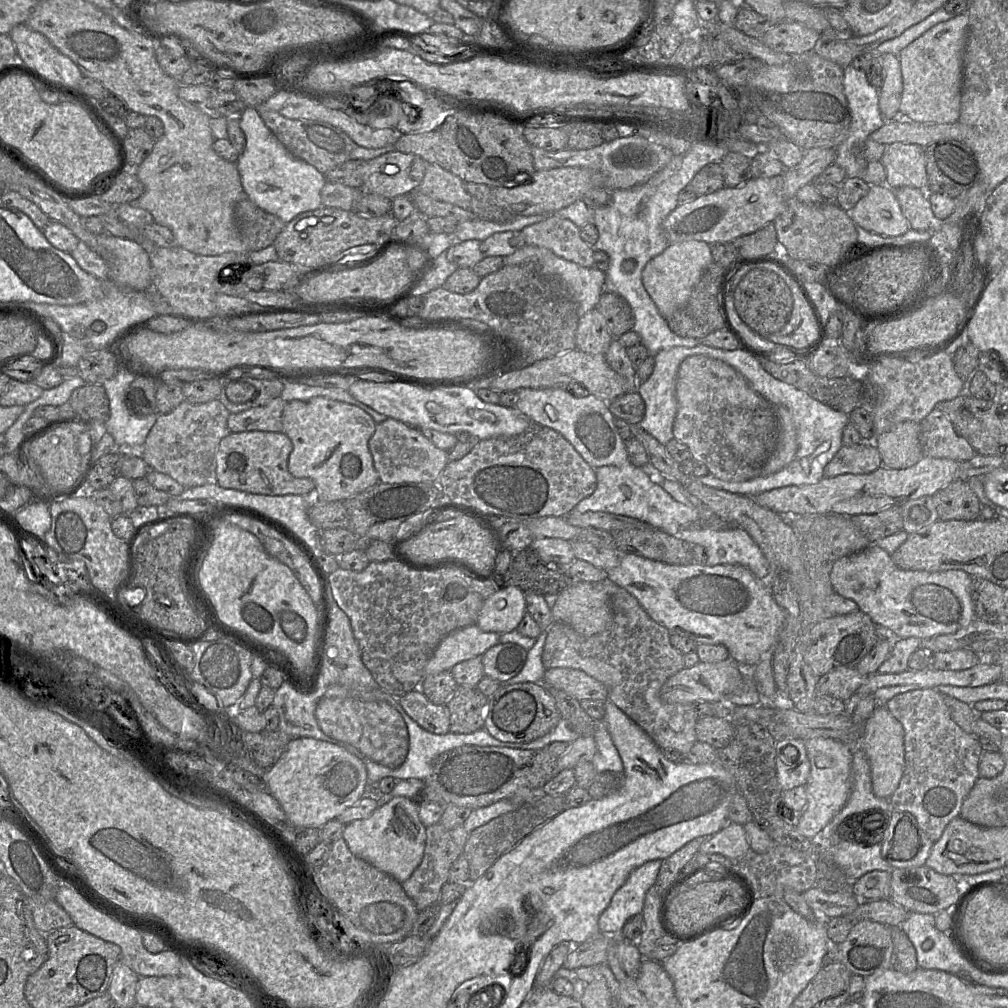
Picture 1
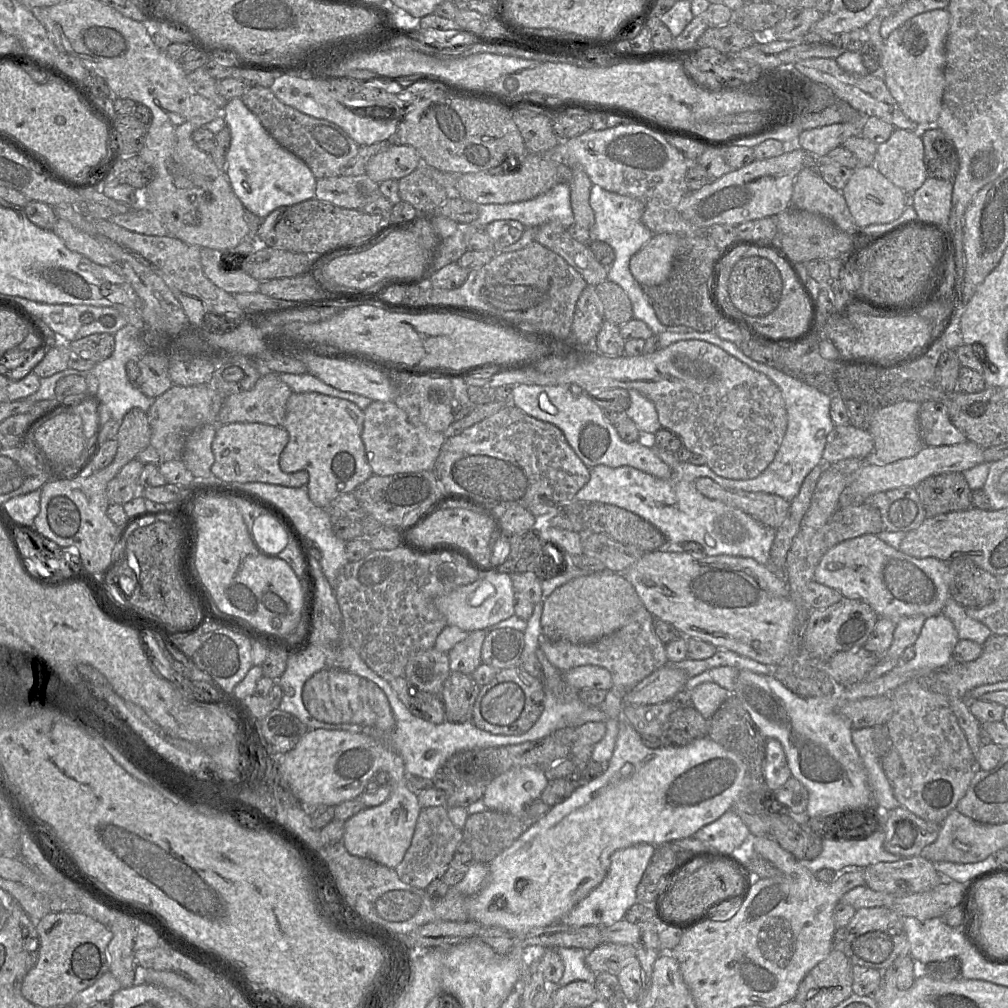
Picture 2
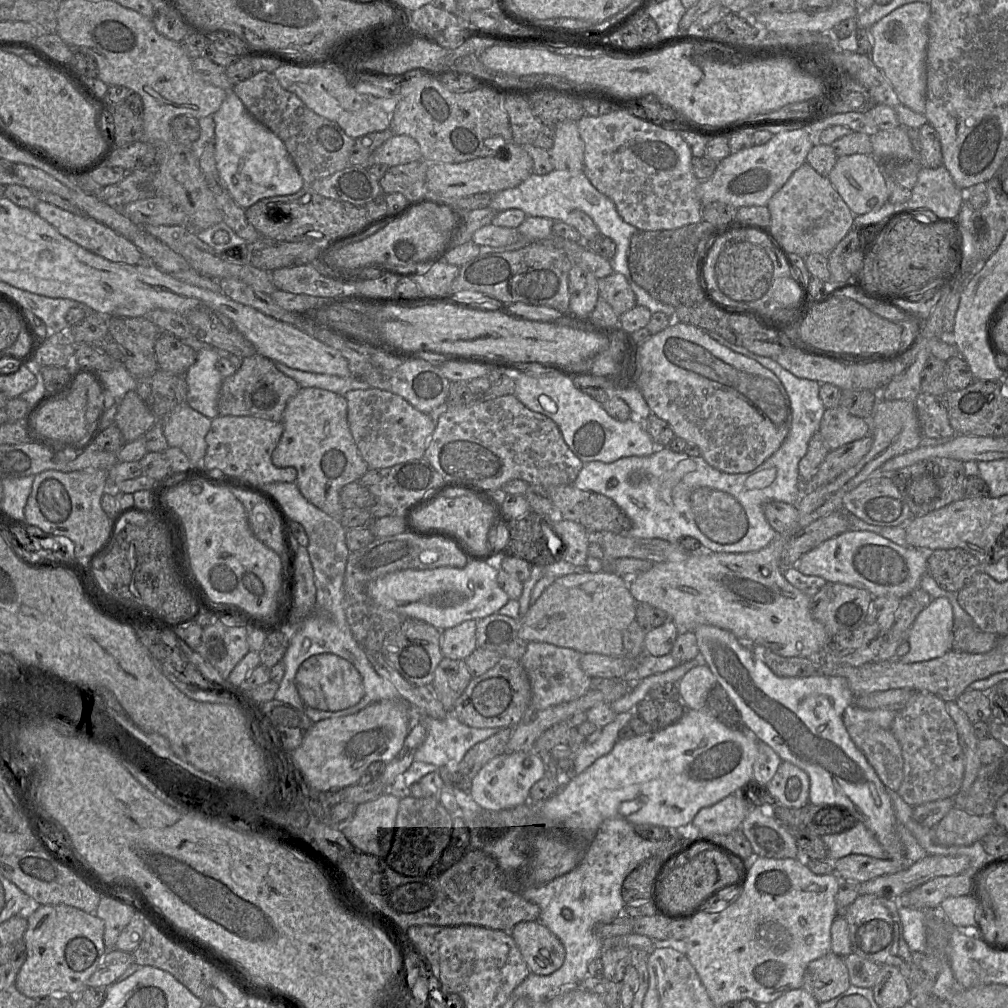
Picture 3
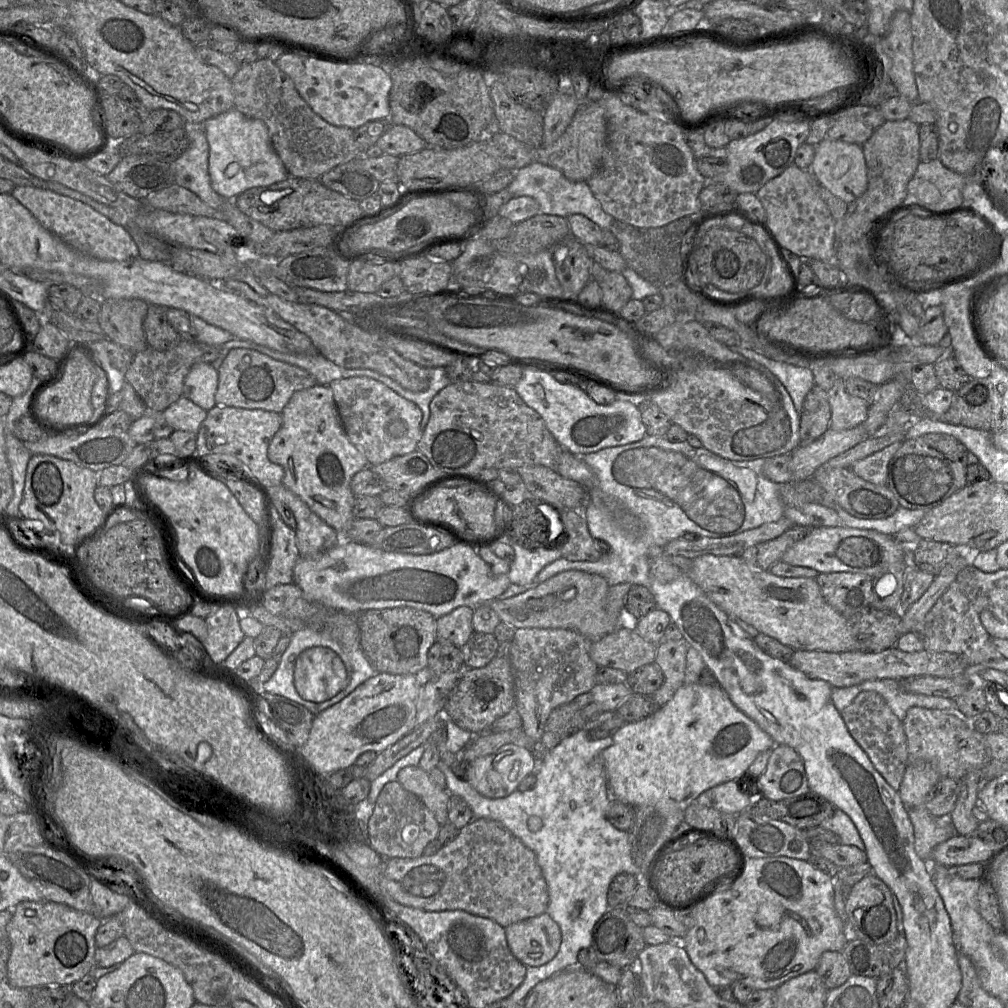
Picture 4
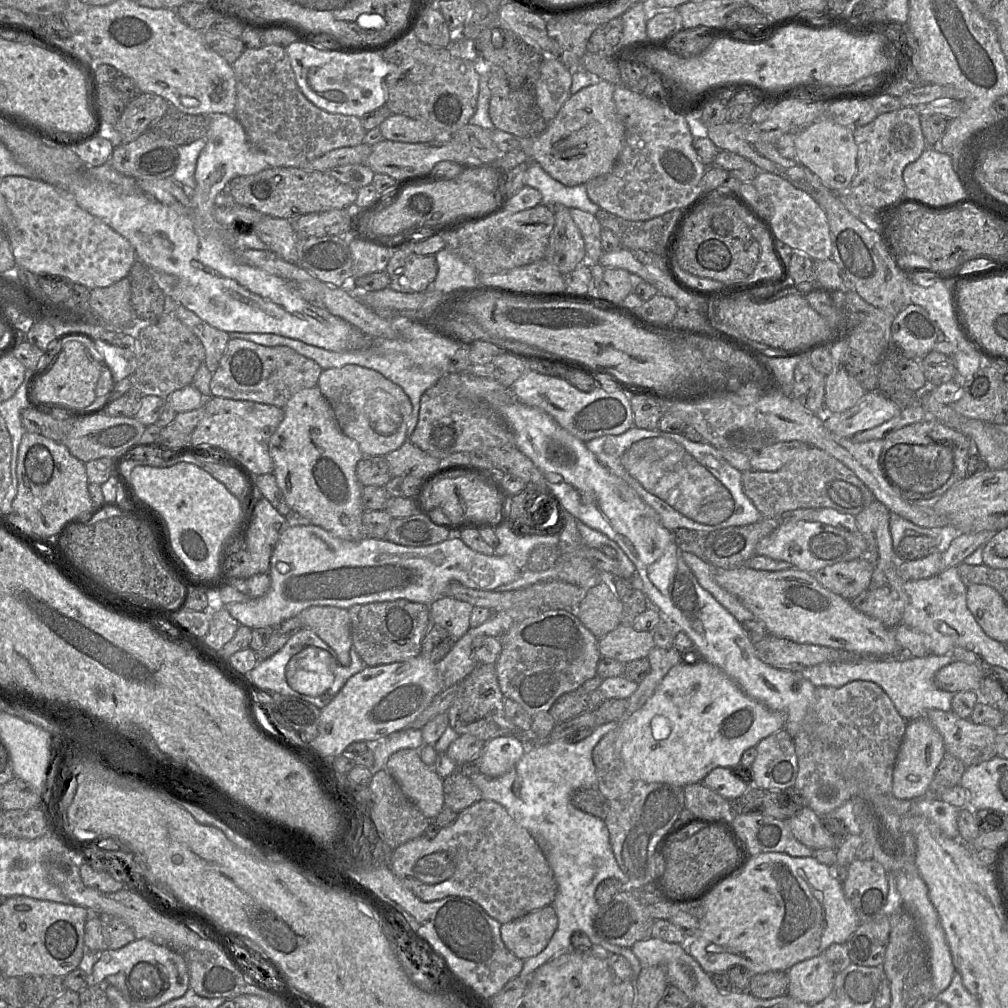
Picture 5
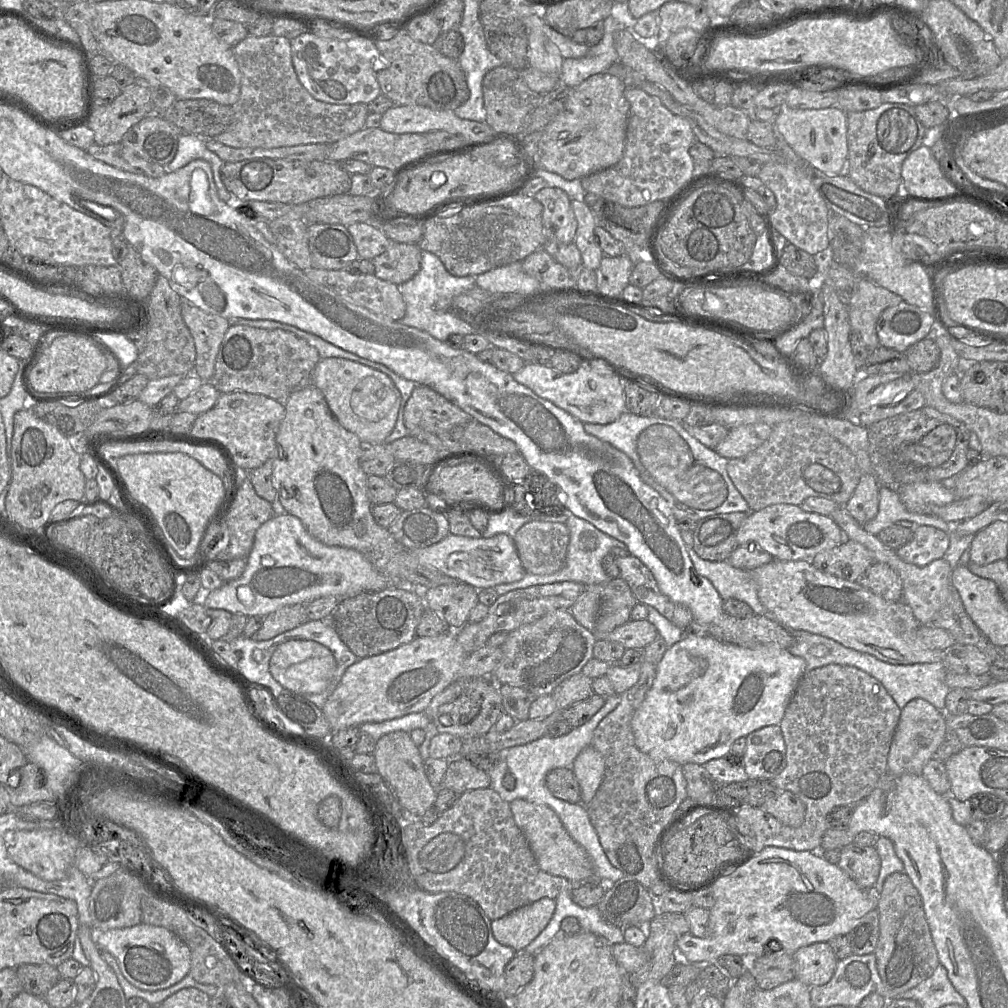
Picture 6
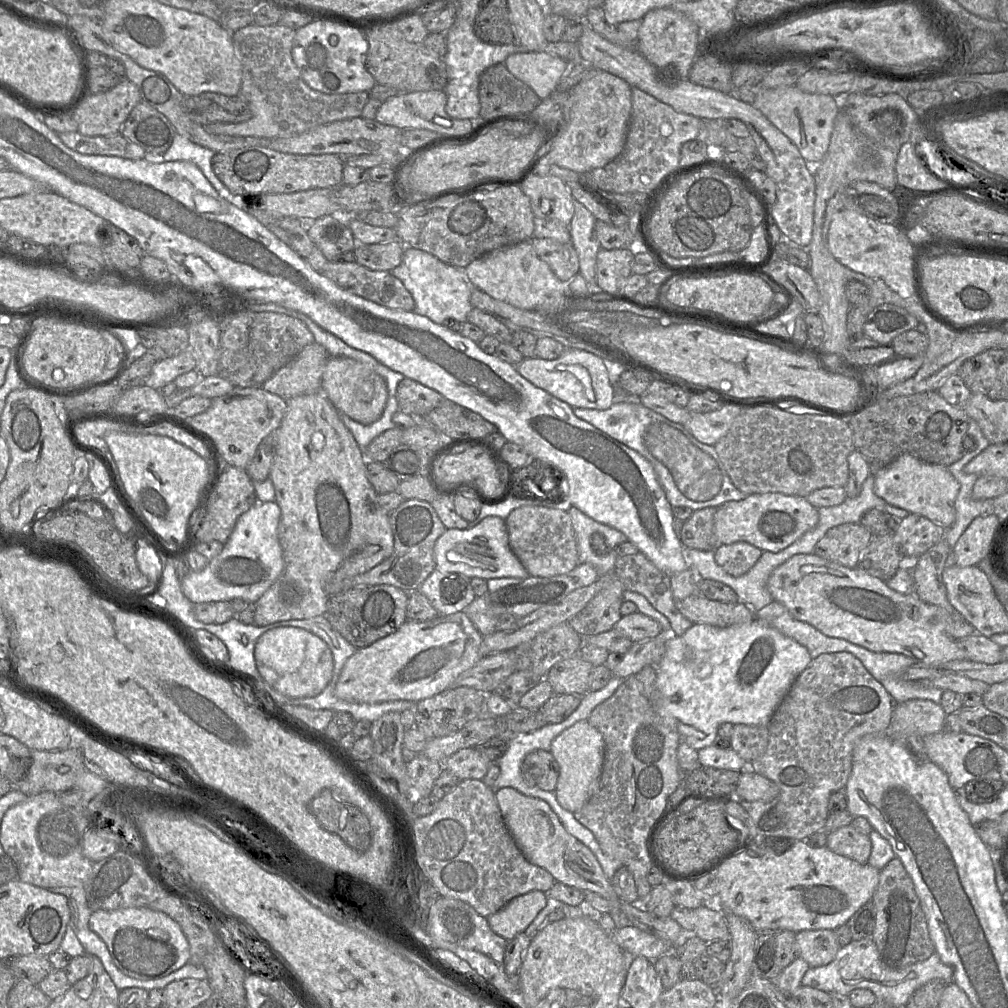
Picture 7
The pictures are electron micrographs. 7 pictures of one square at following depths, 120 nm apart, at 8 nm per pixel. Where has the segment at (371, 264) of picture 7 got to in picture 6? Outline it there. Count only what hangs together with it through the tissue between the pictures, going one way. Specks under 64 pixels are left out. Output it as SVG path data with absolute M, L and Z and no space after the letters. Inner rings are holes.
M391 243L385 252L371 260L374 275L399 286L418 273L421 253L417 244Z

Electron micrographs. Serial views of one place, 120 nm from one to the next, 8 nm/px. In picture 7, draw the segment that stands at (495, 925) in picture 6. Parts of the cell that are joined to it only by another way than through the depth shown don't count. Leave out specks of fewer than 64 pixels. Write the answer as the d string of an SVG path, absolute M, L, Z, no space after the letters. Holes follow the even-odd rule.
M538 890L519 895L487 917L489 926L497 935L512 940L533 922L547 905L547 899L547 894Z

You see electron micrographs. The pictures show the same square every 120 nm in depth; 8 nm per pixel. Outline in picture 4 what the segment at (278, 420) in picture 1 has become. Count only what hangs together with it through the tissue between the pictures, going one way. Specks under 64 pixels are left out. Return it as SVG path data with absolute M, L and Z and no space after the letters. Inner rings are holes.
M232 348L218 369L216 404L281 413L294 392L313 387L315 377L307 370L279 361L257 350Z

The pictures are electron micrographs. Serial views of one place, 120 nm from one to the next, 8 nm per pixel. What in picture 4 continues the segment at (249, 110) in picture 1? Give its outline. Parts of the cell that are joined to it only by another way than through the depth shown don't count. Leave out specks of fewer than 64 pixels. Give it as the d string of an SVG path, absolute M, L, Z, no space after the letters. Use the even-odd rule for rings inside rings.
M235 107L204 121L209 145L208 173L213 190L226 200L255 187L268 187L290 175L275 151L266 124L241 113Z

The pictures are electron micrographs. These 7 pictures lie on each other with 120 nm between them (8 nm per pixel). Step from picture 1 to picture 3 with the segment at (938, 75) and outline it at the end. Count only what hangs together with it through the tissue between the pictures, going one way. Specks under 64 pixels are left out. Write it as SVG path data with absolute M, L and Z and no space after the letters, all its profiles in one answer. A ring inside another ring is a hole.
M913 2L895 9L869 28L873 41L873 63L888 80L900 101L919 114L925 114L926 110L926 55L930 15L928 3Z

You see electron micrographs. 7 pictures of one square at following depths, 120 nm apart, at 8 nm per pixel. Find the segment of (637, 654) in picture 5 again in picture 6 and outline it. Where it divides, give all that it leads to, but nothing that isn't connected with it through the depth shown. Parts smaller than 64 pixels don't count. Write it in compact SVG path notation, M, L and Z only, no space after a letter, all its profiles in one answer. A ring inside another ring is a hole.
M629 620L616 627L607 636L607 640L618 642L625 649L643 650L658 636L653 624L646 620Z

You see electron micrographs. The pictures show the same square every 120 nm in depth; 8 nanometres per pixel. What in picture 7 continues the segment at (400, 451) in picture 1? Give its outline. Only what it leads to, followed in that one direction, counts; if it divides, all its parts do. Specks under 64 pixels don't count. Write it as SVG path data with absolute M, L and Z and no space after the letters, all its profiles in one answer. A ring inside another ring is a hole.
M329 357L322 376L321 390L339 413L362 424L378 420L386 406L387 385L369 365L352 358Z

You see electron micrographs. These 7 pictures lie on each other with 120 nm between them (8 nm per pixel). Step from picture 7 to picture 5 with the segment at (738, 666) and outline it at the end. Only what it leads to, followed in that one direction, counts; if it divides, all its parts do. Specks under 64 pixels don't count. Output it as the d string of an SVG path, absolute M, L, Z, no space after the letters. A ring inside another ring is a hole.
M703 659L694 664L681 661L668 671L653 695L638 711L619 722L617 752L633 779L685 787L701 782L717 767L730 768L735 772L741 767L743 752L784 728L785 722L783 713L772 711L747 695L718 667Z

